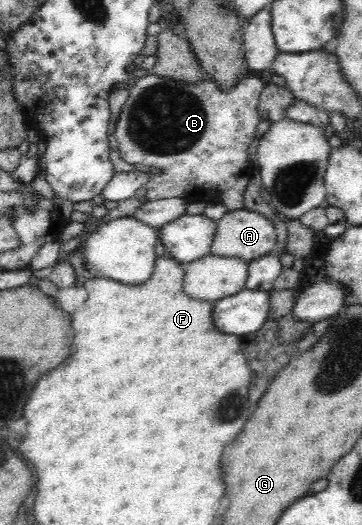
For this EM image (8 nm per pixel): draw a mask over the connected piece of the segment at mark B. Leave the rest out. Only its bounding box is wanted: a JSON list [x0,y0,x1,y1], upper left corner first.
[114,72,266,210]

